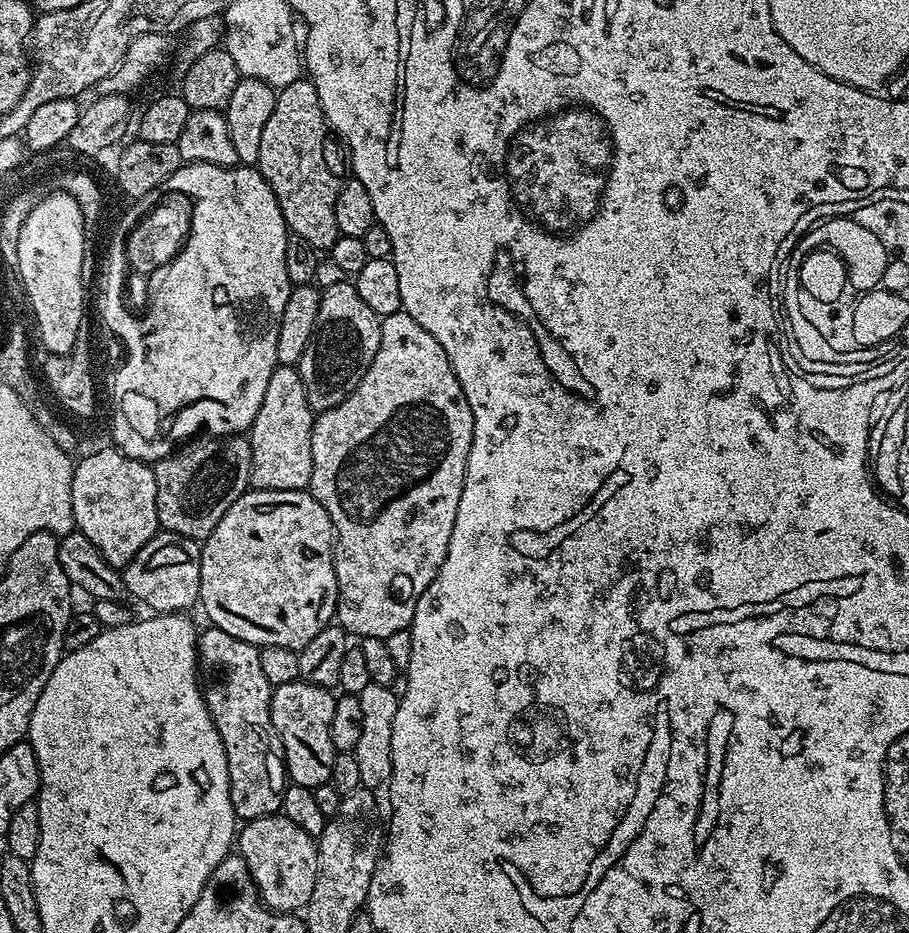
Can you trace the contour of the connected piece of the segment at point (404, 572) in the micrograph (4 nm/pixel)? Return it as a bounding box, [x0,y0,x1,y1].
[312,310,474,641]

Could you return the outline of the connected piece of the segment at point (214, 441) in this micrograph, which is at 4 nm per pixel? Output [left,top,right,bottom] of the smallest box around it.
[155,435,252,542]

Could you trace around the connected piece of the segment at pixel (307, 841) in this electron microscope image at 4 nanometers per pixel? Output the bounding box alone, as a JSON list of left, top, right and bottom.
[238,814,319,914]

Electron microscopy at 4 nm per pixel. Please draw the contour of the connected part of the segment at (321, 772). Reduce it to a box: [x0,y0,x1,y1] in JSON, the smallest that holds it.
[272,680,336,789]

